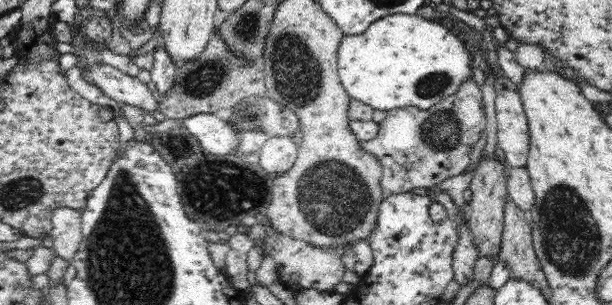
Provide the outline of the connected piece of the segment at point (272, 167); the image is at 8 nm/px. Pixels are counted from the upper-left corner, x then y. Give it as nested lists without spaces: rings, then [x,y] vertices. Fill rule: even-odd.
[[[288,136],[268,138],[259,152],[260,167],[271,176],[289,170],[298,157],[298,147]]]

